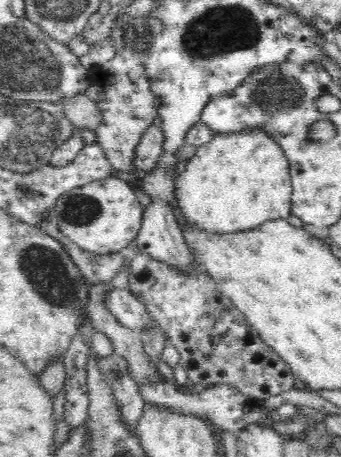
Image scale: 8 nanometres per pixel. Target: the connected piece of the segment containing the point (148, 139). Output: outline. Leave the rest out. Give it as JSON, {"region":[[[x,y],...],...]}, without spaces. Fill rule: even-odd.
{"region":[[[150,126],[136,148],[136,167],[141,173],[154,169],[164,154],[167,138],[163,126]]]}

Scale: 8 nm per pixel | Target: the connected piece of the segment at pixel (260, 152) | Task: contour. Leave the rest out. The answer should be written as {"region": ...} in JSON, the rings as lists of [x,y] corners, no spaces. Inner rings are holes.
{"region":[[[256,123],[256,126],[247,126],[242,130],[232,132],[213,132],[208,142],[197,146],[195,154],[187,158],[185,165],[186,170],[184,170],[184,174],[180,174],[173,182],[174,196],[177,198],[179,214],[183,214],[184,217],[188,217],[190,221],[198,223],[201,227],[220,232],[244,230],[259,225],[261,222],[267,221],[268,219],[288,218],[291,215],[291,194],[293,186],[291,181],[290,161],[284,149],[282,149],[280,142],[276,140],[276,137],[272,137],[270,131],[268,131],[263,124]]]}

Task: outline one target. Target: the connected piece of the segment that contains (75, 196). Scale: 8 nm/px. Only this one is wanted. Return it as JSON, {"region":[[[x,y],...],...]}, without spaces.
{"region":[[[110,176],[70,190],[57,200],[52,213],[66,240],[89,253],[104,255],[134,246],[144,211],[145,207],[138,201],[130,182]]]}

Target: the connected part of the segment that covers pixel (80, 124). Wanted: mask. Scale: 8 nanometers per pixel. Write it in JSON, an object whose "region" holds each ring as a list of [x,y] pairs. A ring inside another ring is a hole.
{"region":[[[80,94],[76,98],[68,98],[64,102],[63,112],[66,119],[74,129],[80,131],[90,131],[96,133],[100,126],[104,124],[104,116],[85,94]]]}

